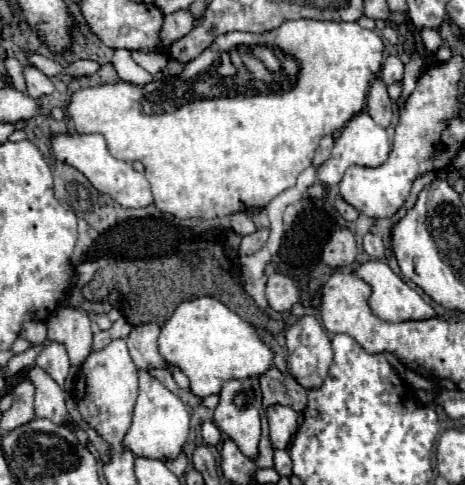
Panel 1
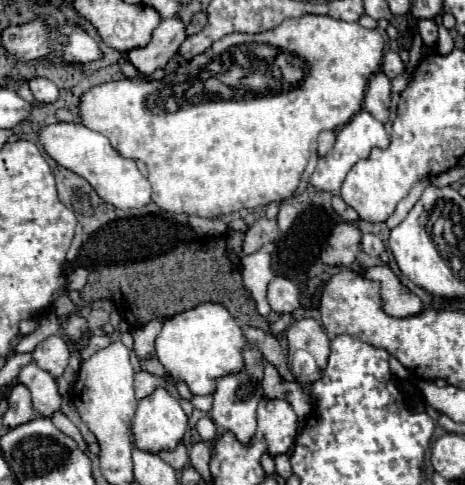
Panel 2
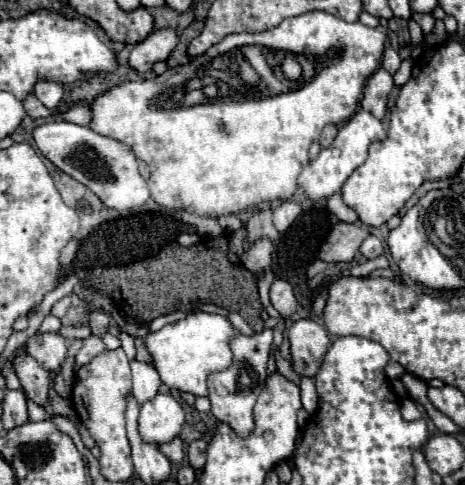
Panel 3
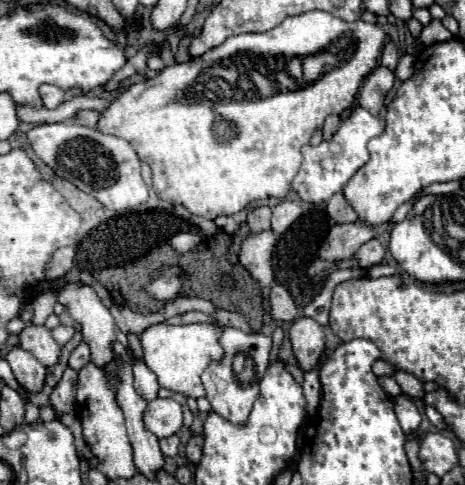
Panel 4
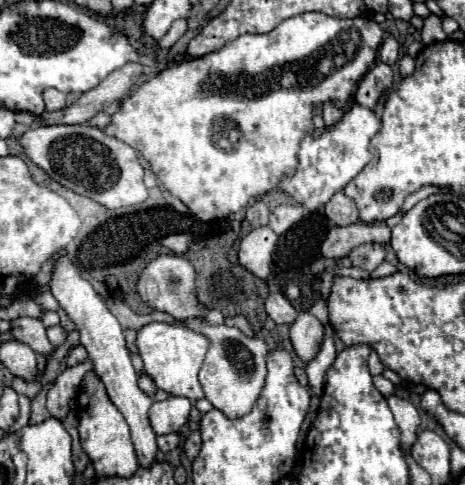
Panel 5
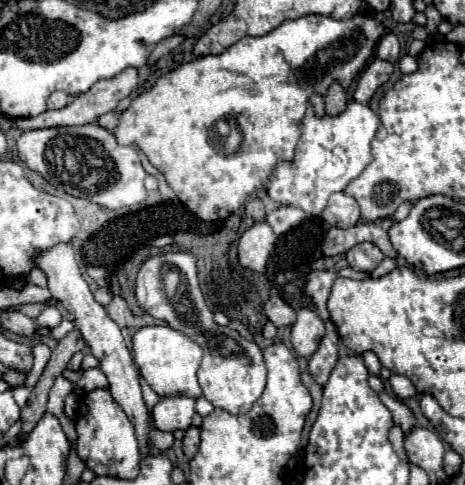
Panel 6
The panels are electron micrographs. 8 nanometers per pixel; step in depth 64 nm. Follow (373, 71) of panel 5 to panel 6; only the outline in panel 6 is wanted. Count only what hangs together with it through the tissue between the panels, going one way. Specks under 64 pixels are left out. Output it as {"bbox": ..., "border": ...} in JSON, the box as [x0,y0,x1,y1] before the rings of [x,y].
{"bbox":[354,58,394,104],"border":[[[374,58],[368,62],[368,66],[362,70],[358,82],[356,82],[356,90],[354,90],[354,100],[360,104],[368,104],[372,94],[388,80],[388,76],[392,74],[394,66],[388,64],[386,60]]]}

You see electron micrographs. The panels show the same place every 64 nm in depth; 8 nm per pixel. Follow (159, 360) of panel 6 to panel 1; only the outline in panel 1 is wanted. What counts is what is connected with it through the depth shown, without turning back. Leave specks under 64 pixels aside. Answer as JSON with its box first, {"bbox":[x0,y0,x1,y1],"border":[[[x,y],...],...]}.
{"bbox":[158,298,272,398],"border":[[[196,298],[182,302],[172,318],[162,326],[158,350],[168,366],[176,366],[190,380],[190,390],[204,398],[218,394],[230,378],[248,378],[266,372],[272,366],[272,350],[260,340],[258,330],[228,310],[216,298]]]}

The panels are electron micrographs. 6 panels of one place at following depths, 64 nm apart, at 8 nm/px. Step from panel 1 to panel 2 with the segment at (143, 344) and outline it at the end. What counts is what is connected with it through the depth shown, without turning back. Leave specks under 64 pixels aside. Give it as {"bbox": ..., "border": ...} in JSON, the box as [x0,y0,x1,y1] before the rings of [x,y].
{"bbox":[132,318,164,358],"border":[[[156,318],[156,320],[148,322],[146,326],[142,326],[142,328],[132,332],[132,336],[134,336],[134,350],[136,350],[138,358],[154,356],[154,338],[162,330],[162,324],[164,322],[160,318]]]}

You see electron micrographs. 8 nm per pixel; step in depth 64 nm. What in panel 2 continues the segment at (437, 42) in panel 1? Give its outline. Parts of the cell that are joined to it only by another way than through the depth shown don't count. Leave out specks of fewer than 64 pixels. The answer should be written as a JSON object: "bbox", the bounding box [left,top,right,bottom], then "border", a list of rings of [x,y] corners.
{"bbox":[418,20,438,46],"border":[[[418,20],[418,30],[420,30],[420,36],[424,40],[424,44],[432,46],[436,44],[438,40],[438,26],[434,20]]]}

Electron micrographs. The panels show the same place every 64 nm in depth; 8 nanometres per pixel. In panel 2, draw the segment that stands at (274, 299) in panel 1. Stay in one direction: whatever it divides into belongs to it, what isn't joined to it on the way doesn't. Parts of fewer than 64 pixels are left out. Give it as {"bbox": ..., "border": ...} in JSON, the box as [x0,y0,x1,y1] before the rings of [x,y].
{"bbox":[268,276,300,314],"border":[[[276,276],[268,284],[268,302],[270,302],[270,308],[278,314],[292,314],[300,306],[298,290],[288,278]]]}

